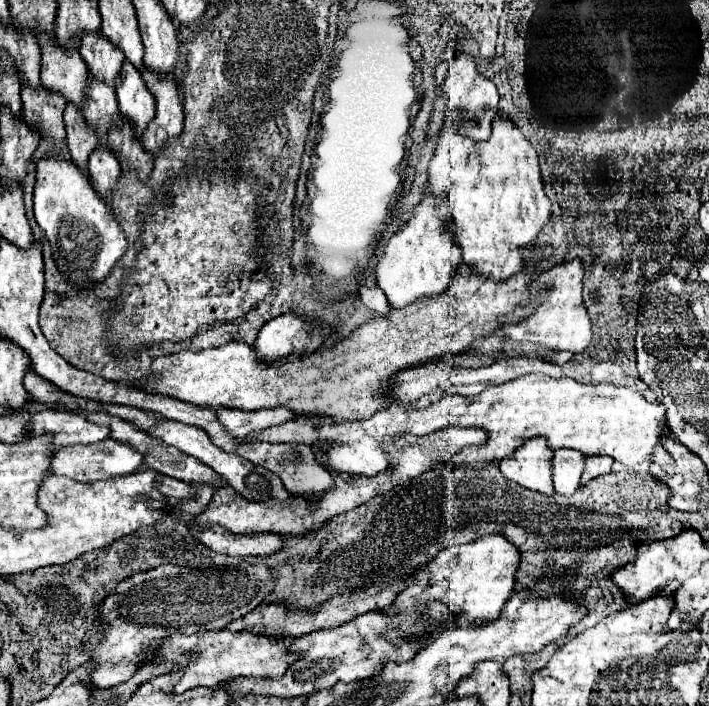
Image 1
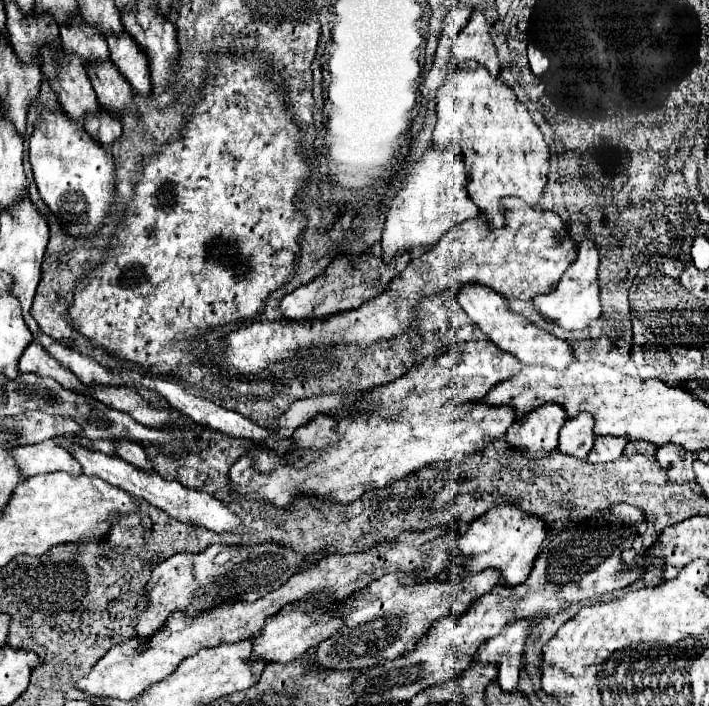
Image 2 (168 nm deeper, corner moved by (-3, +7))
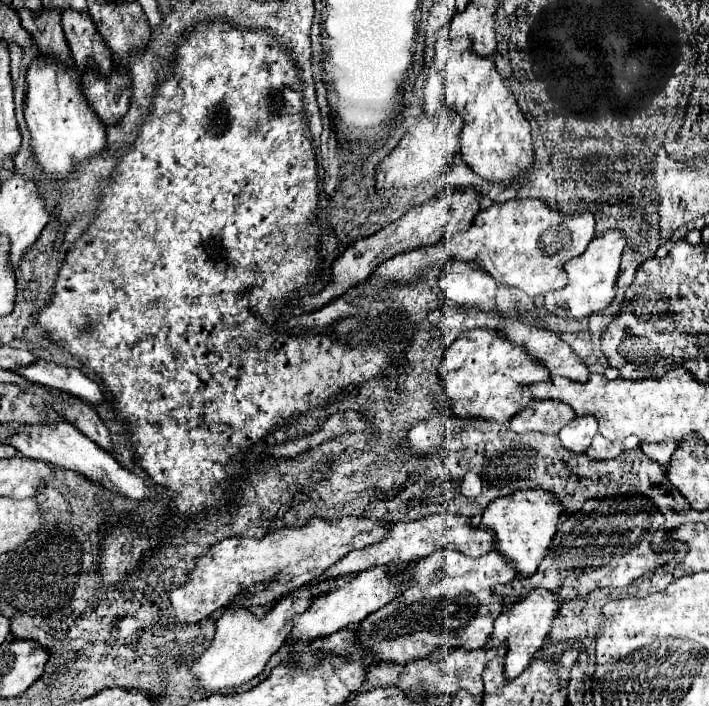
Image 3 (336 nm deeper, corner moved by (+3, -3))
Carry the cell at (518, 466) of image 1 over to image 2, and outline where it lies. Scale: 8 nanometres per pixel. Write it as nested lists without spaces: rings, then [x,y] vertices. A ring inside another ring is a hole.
[[[546,403],[516,419],[506,431],[506,439],[514,443],[528,459],[540,459],[556,449],[558,433],[564,421],[564,407],[558,403]]]

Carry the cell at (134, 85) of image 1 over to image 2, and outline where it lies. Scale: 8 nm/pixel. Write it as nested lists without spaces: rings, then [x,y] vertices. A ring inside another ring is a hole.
[[[124,31],[120,35],[108,33],[108,47],[110,47],[110,59],[122,71],[122,75],[128,79],[134,91],[148,95],[152,85],[150,85],[150,67],[148,67],[148,57],[146,51],[136,45],[134,39]]]

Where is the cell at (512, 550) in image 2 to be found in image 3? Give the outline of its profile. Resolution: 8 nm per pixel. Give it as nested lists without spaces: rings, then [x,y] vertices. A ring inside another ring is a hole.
[[[528,489],[494,499],[482,513],[482,523],[478,527],[484,527],[484,531],[496,531],[494,551],[504,555],[508,565],[512,565],[520,577],[532,577],[550,547],[560,515],[562,507],[552,493]]]

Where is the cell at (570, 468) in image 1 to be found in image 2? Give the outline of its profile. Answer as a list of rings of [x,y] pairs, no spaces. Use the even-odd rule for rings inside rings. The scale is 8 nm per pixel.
[[[580,413],[578,417],[564,423],[558,437],[558,449],[566,455],[586,459],[594,445],[594,419],[590,413]]]

